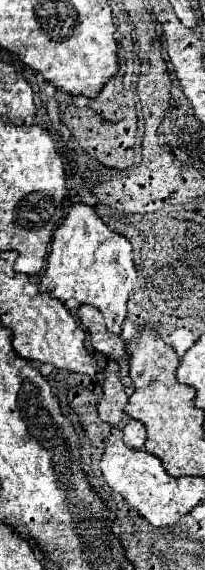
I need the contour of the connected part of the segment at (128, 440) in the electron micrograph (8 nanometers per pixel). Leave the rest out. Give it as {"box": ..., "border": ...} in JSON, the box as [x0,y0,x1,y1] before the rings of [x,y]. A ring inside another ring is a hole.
{"box":[124,425,144,449],"border":[[[130,425],[130,429],[126,429],[124,443],[132,449],[142,449],[144,441],[142,441],[142,433],[138,433],[138,425]]]}

